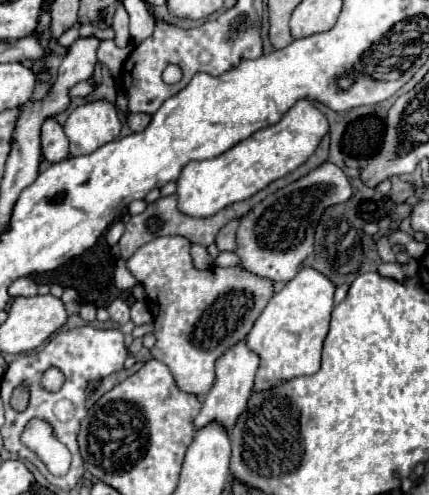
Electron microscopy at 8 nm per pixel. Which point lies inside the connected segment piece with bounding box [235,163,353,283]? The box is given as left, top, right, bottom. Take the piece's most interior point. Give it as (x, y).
(275, 237)

